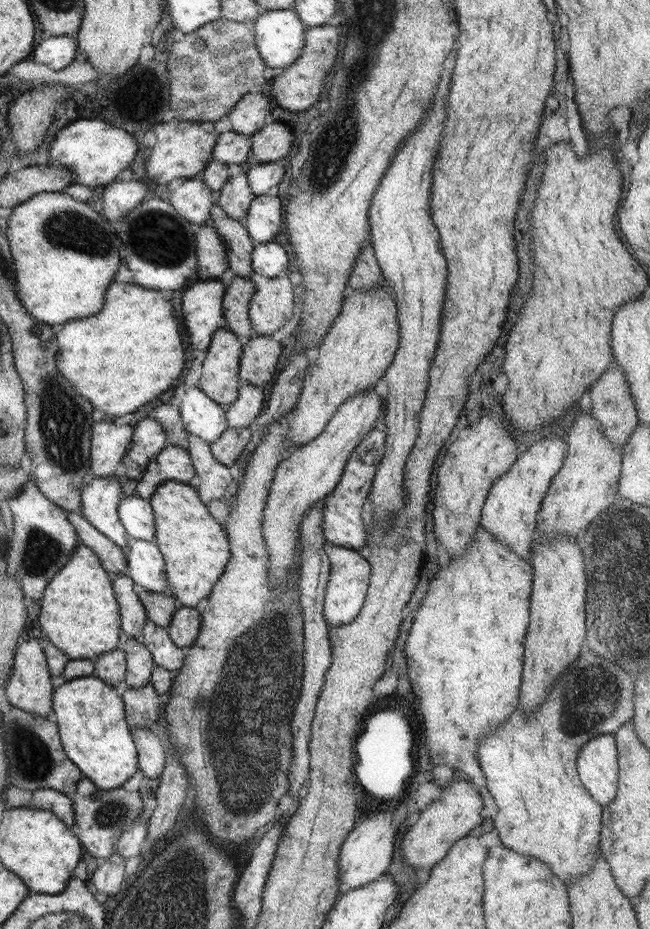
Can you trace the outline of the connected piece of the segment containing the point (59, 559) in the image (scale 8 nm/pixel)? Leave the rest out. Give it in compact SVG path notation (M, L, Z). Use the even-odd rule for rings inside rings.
M33 480L22 486L20 492L8 499L13 514L13 536L8 552L5 573L14 575L24 591L25 598L38 600L52 580L80 545L78 534L68 520L67 511L50 502Z

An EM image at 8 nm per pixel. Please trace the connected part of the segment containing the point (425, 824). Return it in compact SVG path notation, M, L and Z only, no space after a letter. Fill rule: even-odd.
M458 774L450 784L444 788L442 797L434 800L424 811L420 812L420 819L412 823L406 832L402 843L401 852L405 862L414 869L431 868L448 854L450 847L462 837L477 832L482 824L482 809L484 800L474 788L473 782L463 780Z

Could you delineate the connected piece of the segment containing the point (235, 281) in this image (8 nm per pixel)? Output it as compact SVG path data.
M236 276L225 284L222 310L226 319L226 328L243 341L254 338L254 328L250 322L248 309L255 285L250 277Z

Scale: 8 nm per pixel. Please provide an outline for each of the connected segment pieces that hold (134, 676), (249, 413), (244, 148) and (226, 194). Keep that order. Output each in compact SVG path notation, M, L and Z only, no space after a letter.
M122 632L117 649L126 653L125 680L128 687L138 688L150 683L152 669L156 664L146 645L142 644L139 638L129 637Z
M246 381L239 384L238 398L225 411L228 427L249 427L264 408L263 386L256 386Z
M233 130L222 132L214 145L213 159L226 165L242 164L248 160L250 149L250 136L238 134Z
M246 173L228 177L224 187L220 189L220 196L215 202L230 218L244 222L248 207L255 194L250 188Z

